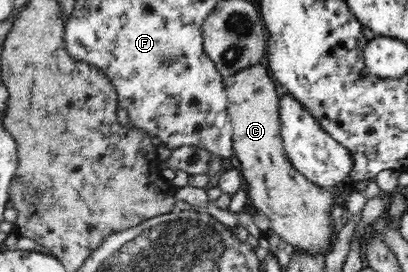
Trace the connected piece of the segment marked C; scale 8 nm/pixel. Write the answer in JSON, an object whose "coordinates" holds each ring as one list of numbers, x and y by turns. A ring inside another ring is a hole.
{"coordinates":[[253,65,227,77,226,95,230,122,233,127,233,163,244,177,247,196,258,212,269,217,270,228,288,249,327,254,336,234,338,222,329,218,334,201,331,190,308,181,285,155,280,135,277,86,267,68]]}

